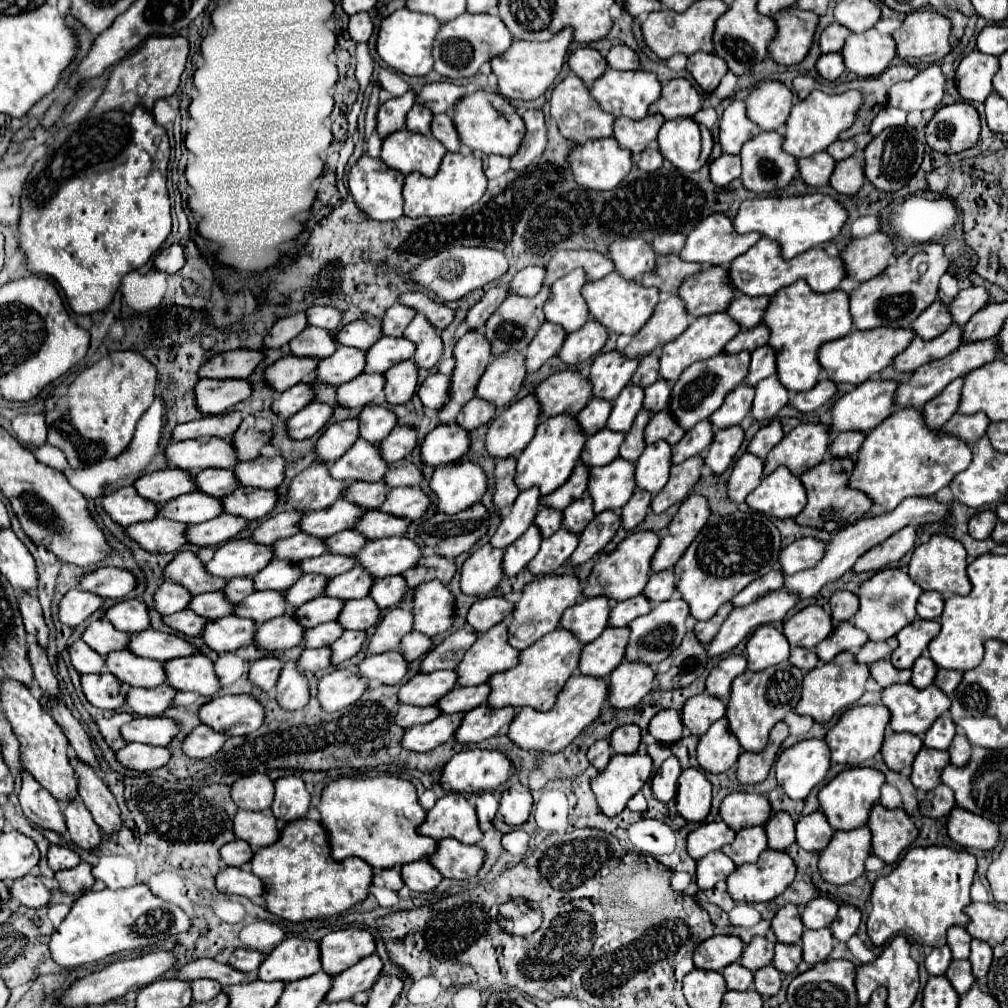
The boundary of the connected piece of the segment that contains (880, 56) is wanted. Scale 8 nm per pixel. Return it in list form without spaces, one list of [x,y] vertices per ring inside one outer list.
[[[869,29],[865,33],[851,33],[841,55],[849,71],[869,77],[883,73],[897,53],[891,35],[881,35],[877,29]]]

